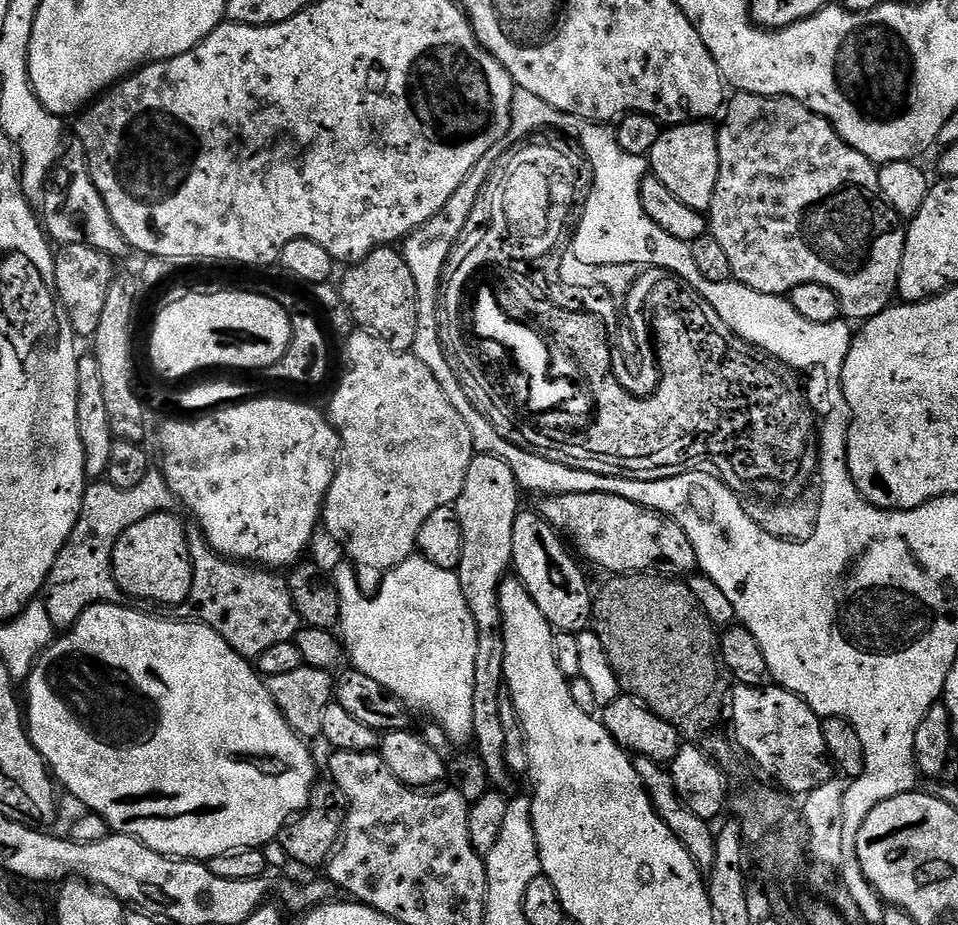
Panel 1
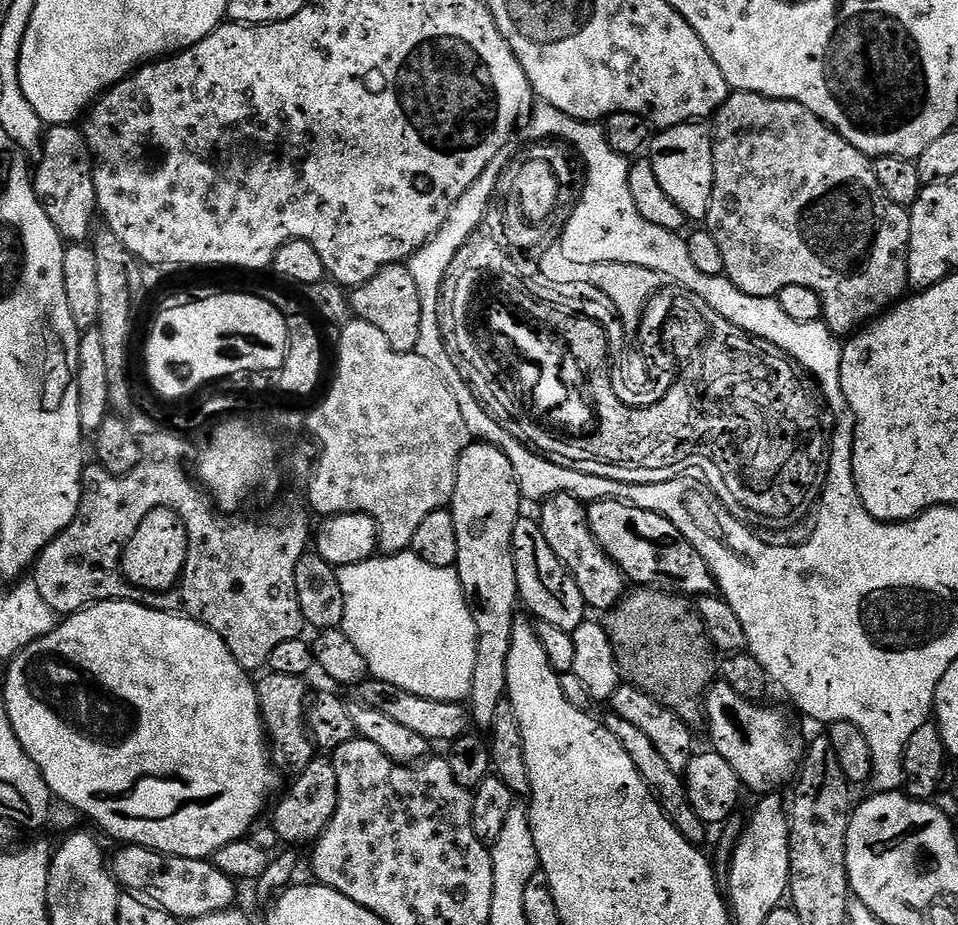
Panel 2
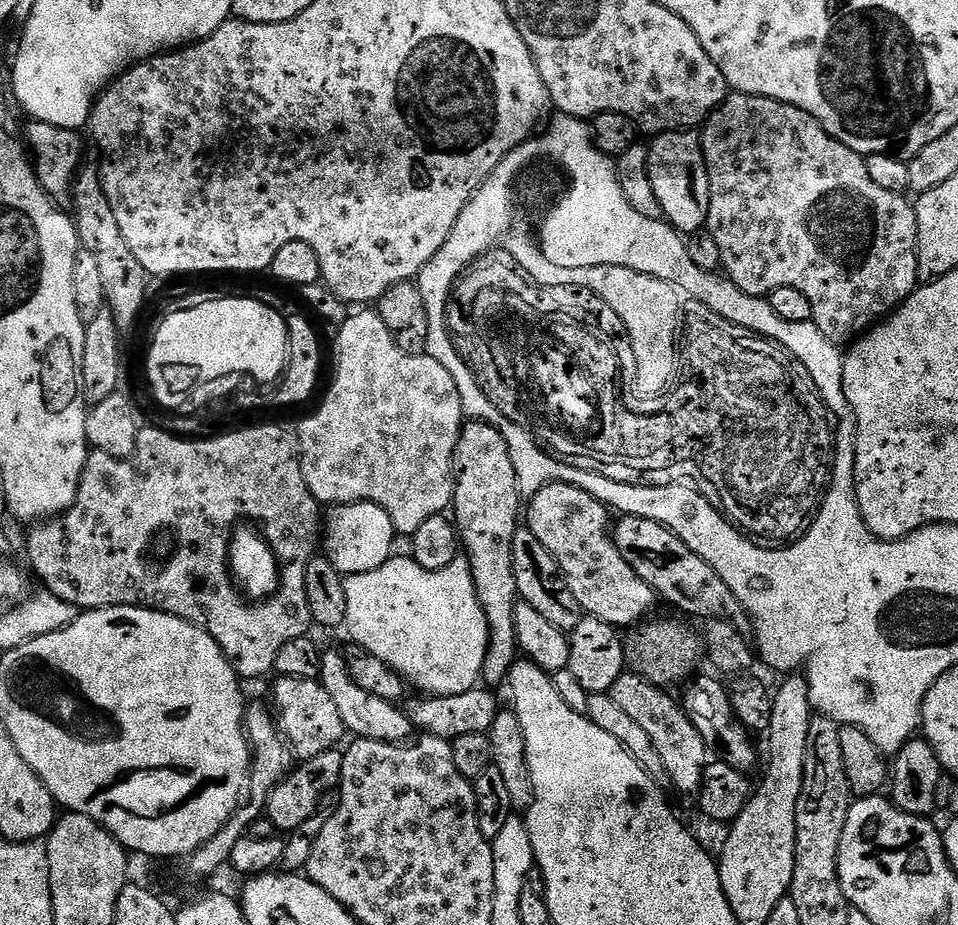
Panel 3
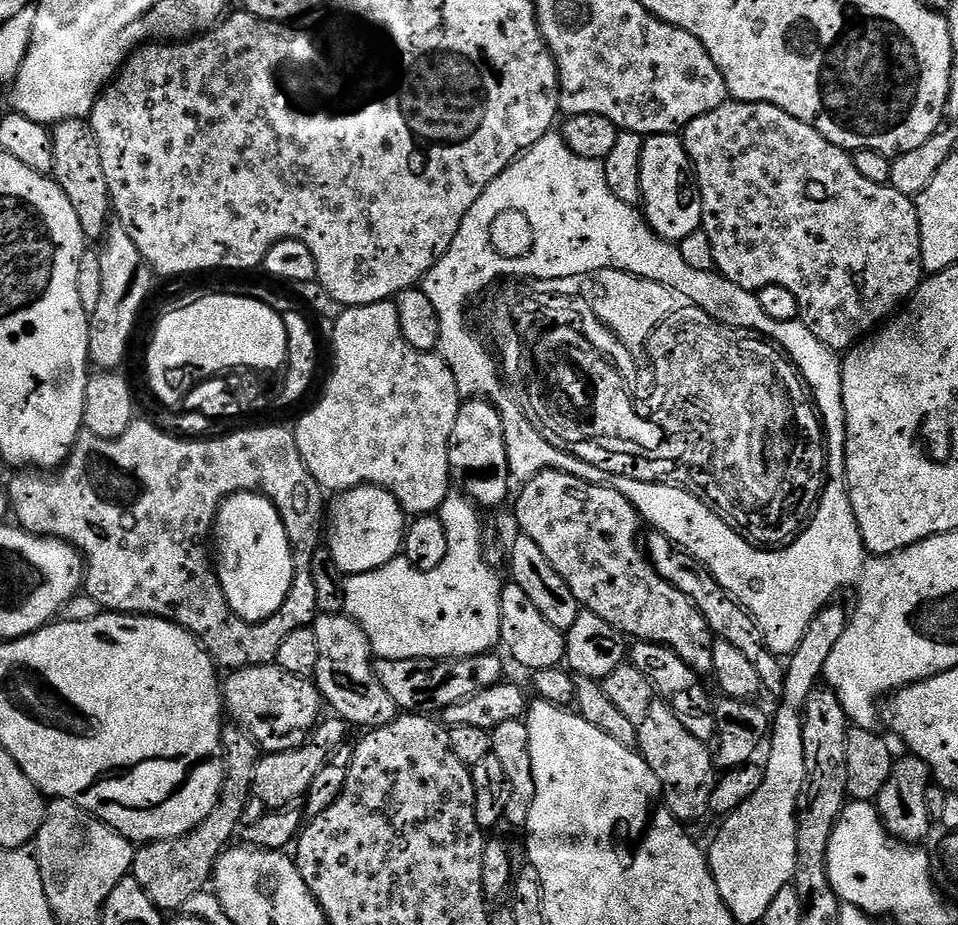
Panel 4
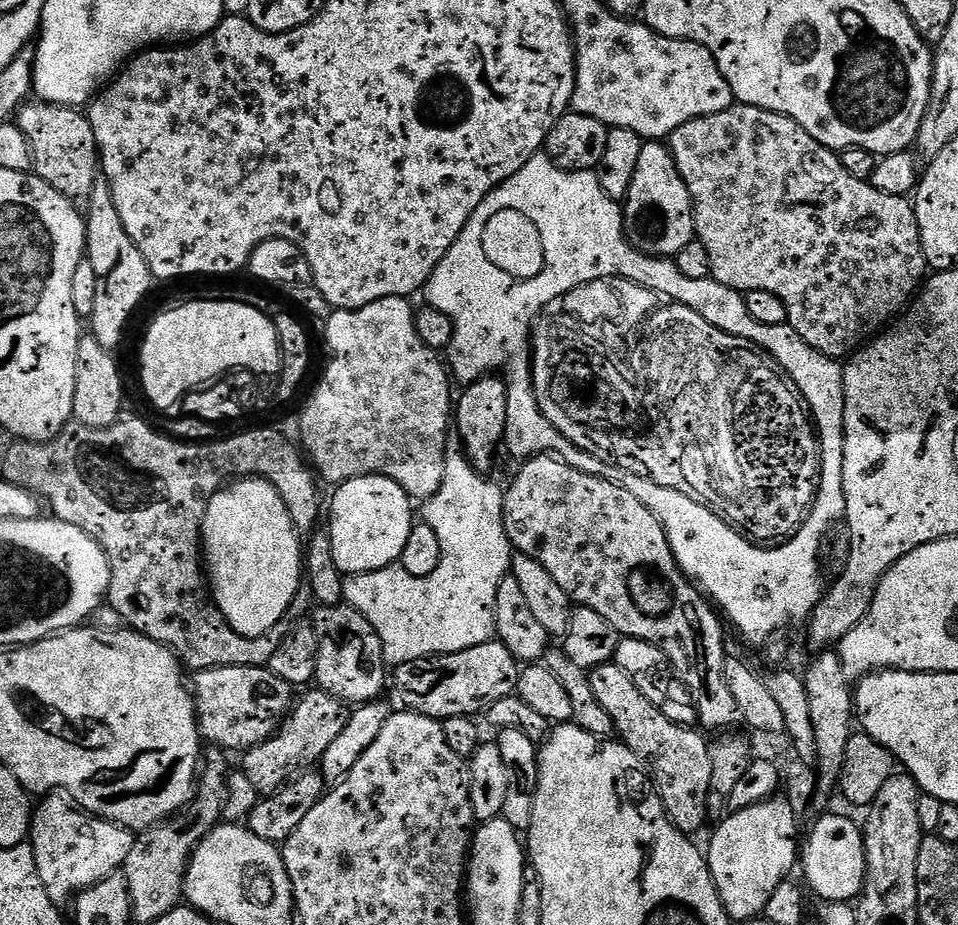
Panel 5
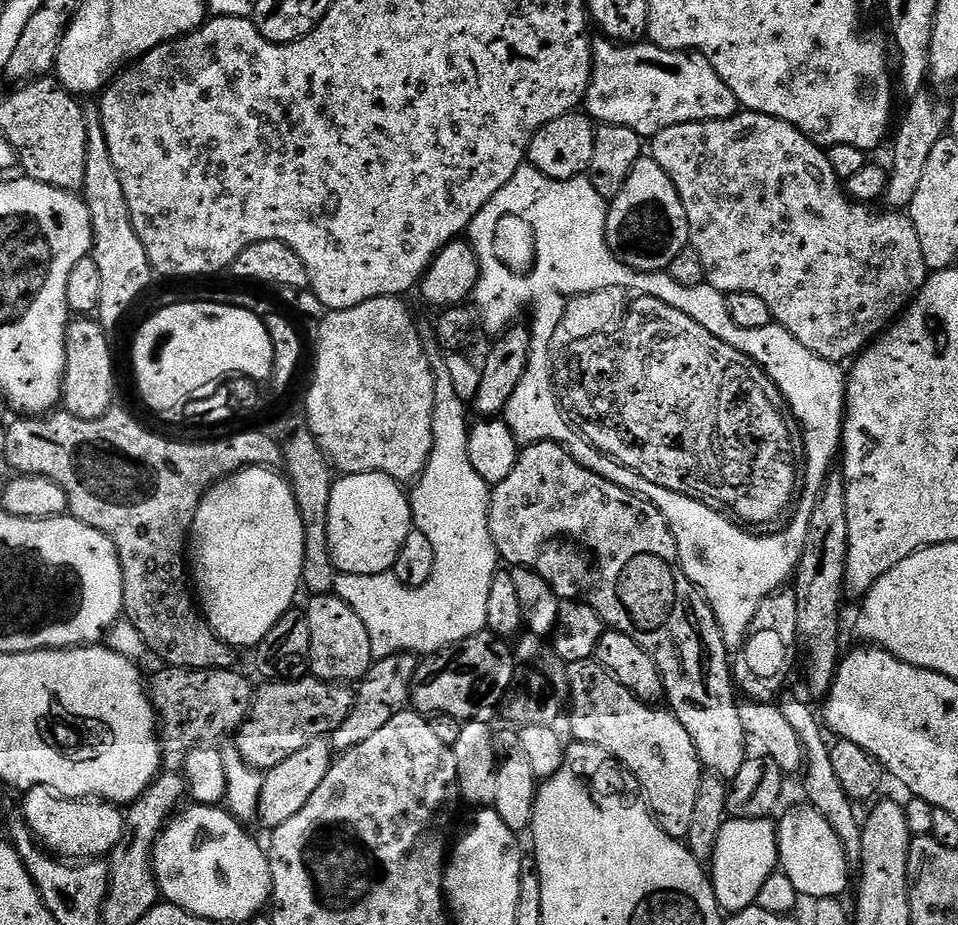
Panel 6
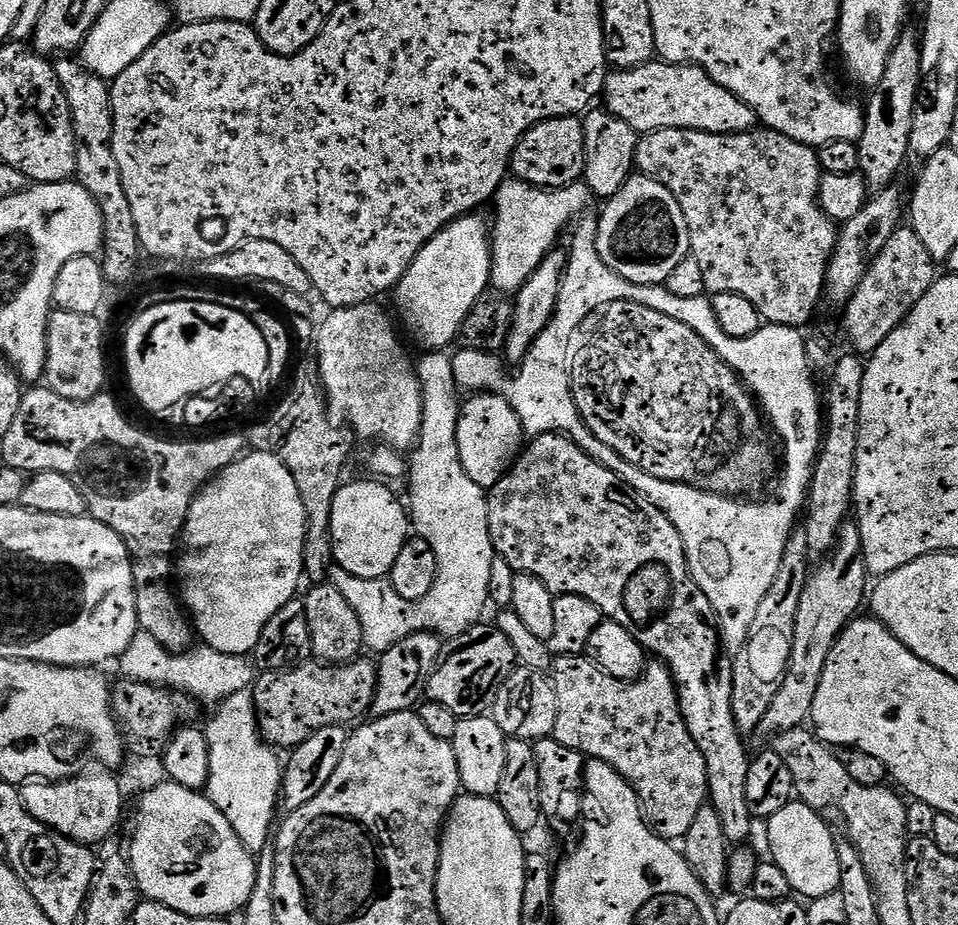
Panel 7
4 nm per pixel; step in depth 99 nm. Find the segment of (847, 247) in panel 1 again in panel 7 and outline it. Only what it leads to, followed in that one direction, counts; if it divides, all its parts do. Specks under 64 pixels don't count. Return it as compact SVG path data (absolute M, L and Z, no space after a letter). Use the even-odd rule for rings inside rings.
M763 126L757 127L755 130L747 132L731 132L729 136L722 134L714 134L713 132L699 132L693 128L663 128L662 130L654 130L653 132L645 132L637 139L636 142L636 168L639 169L643 175L654 178L658 182L662 182L662 186L666 186L666 190L670 190L670 194L674 194L674 198L678 198L678 206L682 206L682 218L686 218L686 230L690 234L690 246L692 247L691 255L698 262L698 266L702 269L702 275L708 292L712 294L742 294L742 298L747 298L754 306L754 310L758 310L761 321L770 324L785 324L791 328L800 328L804 323L811 318L816 312L816 307L821 307L824 299L824 279L826 278L826 270L828 269L828 259L832 256L832 251L836 245L836 237L838 235L837 225L820 209L820 177L822 169L820 167L820 158L817 149L806 146L802 142L794 142L794 138L788 138L780 132L774 132L771 128ZM911 226L896 229L890 242L882 246L882 250L874 258L874 262L866 270L860 285L854 294L843 305L844 332L860 354L871 354L890 338L890 334L914 310L918 298L930 290L930 286L938 279L937 261L932 259L930 250L922 246L922 238Z

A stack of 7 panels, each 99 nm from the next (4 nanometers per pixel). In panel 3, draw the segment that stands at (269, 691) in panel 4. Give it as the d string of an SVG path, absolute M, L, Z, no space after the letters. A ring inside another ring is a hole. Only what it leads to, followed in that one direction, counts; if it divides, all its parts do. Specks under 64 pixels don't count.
M277 675L275 679L276 685L272 688L270 704L274 709L274 719L280 735L288 741L293 757L303 762L318 758L318 754L326 754L326 750L331 748L339 749L340 739L346 736L342 714L338 714L338 705L334 703L334 698L330 698L330 694L326 694L319 680L282 675Z

